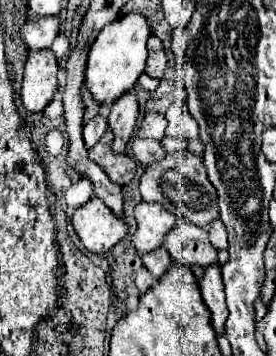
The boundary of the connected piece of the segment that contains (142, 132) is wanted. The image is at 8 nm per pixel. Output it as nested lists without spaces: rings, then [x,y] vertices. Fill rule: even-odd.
[[[148,112],[140,124],[138,136],[142,138],[154,138],[154,140],[162,140],[164,138],[164,130],[166,130],[166,118],[158,112]]]

